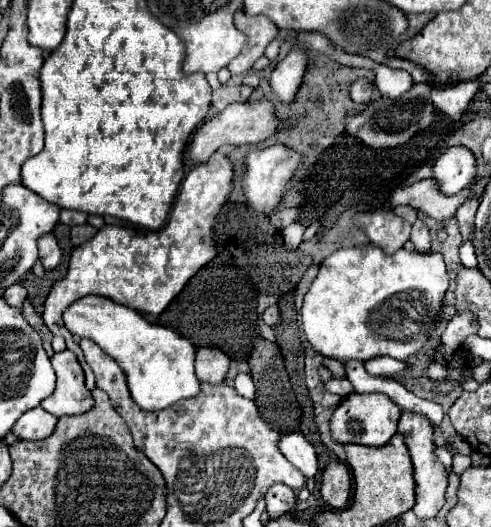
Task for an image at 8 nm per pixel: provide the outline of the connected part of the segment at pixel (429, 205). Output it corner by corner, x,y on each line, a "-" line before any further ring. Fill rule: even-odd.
432,178
428,180
418,180
414,184
402,184
400,188
396,188
392,192
392,196
388,196
390,206
400,206
400,204
408,204
416,210
424,210
428,216
446,222
450,216
456,214
458,206
470,196
474,184
464,188
460,194
454,196
446,196
438,190
436,182

